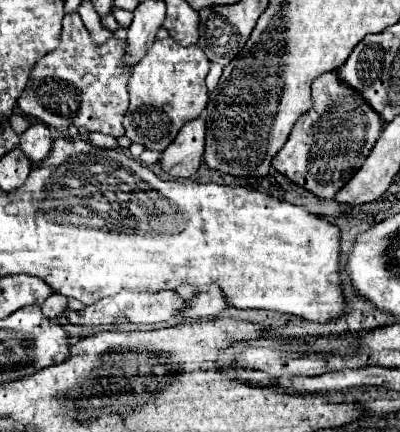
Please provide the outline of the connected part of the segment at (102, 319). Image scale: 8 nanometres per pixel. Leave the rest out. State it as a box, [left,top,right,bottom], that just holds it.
[65,291,183,327]

